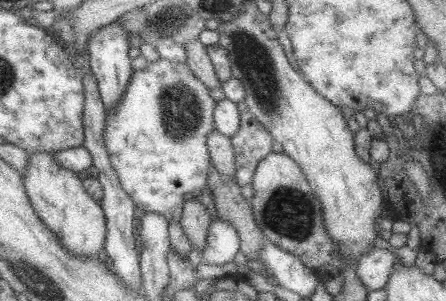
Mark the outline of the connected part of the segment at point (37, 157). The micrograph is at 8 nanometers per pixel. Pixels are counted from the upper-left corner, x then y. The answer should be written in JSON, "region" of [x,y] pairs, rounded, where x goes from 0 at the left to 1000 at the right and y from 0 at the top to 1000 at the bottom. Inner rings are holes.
{"region":[[[78,505],[70,512],[67,548],[56,575],[56,608],[70,648],[72,671],[78,674],[81,698],[90,721],[99,728],[105,751],[121,764],[143,814],[170,847],[184,854],[217,854],[231,827],[240,794],[240,724],[233,711],[229,674],[195,628],[191,598],[166,565],[155,565],[130,535],[121,505]]]}

